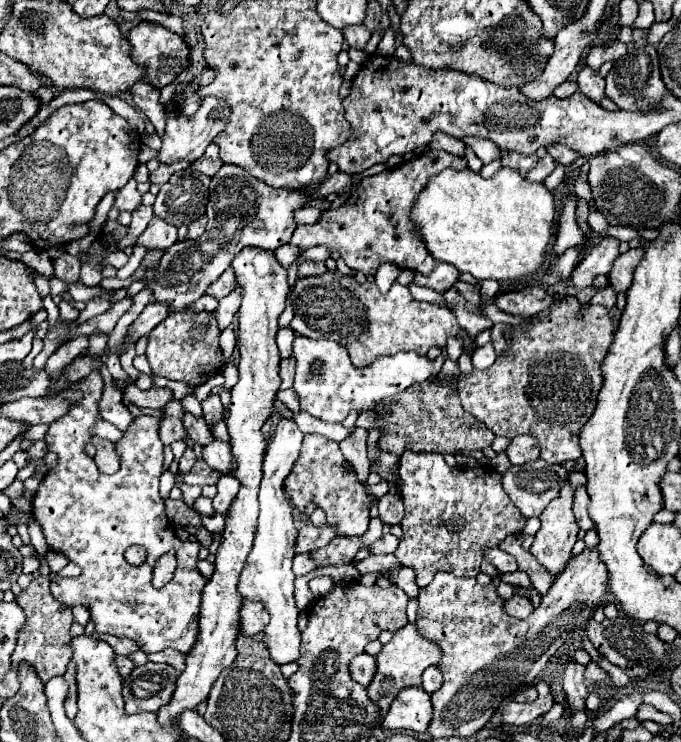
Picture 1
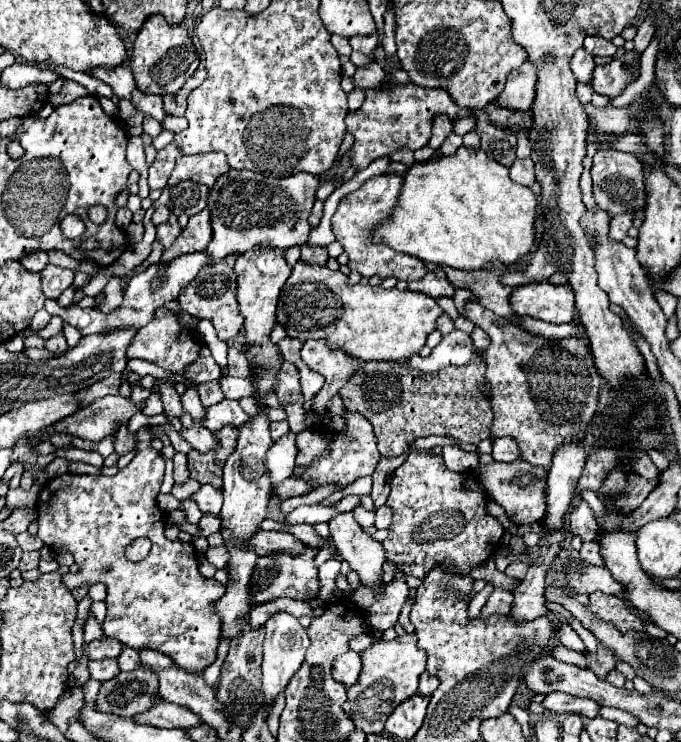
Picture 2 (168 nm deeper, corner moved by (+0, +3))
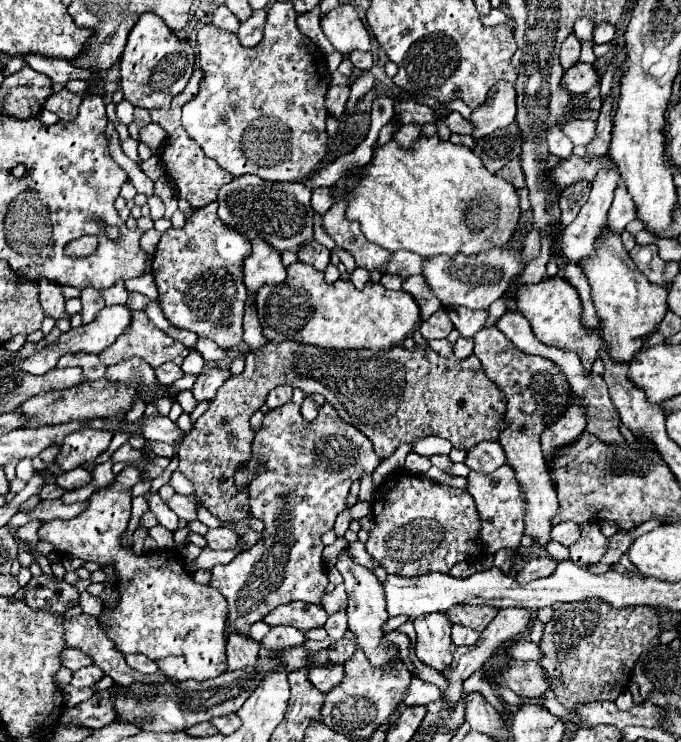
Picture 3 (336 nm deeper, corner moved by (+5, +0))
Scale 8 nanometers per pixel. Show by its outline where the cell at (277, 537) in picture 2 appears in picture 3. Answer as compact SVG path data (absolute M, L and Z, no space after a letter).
M215 528L205 534L207 546L213 550L233 550L239 546L241 536L235 534L231 528Z

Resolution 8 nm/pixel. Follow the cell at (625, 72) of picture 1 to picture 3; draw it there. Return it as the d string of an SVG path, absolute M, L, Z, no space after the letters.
M575 64L575 68L567 70L567 76L563 76L563 84L567 84L567 90L577 96L583 92L589 92L593 86L597 86L601 76L593 68L593 64Z

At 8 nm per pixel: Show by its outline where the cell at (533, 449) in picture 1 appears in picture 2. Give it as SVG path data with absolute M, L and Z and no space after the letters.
M510 437L492 439L492 457L494 457L494 461L516 461L516 459L520 459L516 441L512 441Z

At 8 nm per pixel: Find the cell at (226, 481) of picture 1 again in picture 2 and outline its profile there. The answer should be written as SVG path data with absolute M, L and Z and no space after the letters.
M202 485L192 495L192 499L202 513L210 513L210 515L220 513L220 507L222 507L222 491L220 489L214 489L212 485Z

